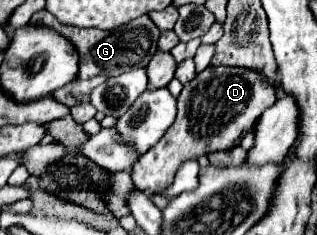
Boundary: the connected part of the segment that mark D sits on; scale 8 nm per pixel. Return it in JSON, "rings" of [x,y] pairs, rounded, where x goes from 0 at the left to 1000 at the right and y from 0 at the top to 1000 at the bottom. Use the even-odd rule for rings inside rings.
{"rings":[[[656,285],[580,362],[562,413],[562,489],[517,583],[467,634],[416,719],[416,770],[448,813],[505,813],[549,762],[555,711],[593,677],[713,643],[757,609],[763,574],[801,549],[814,498],[871,430],[871,345],[833,336],[776,285]]]}

